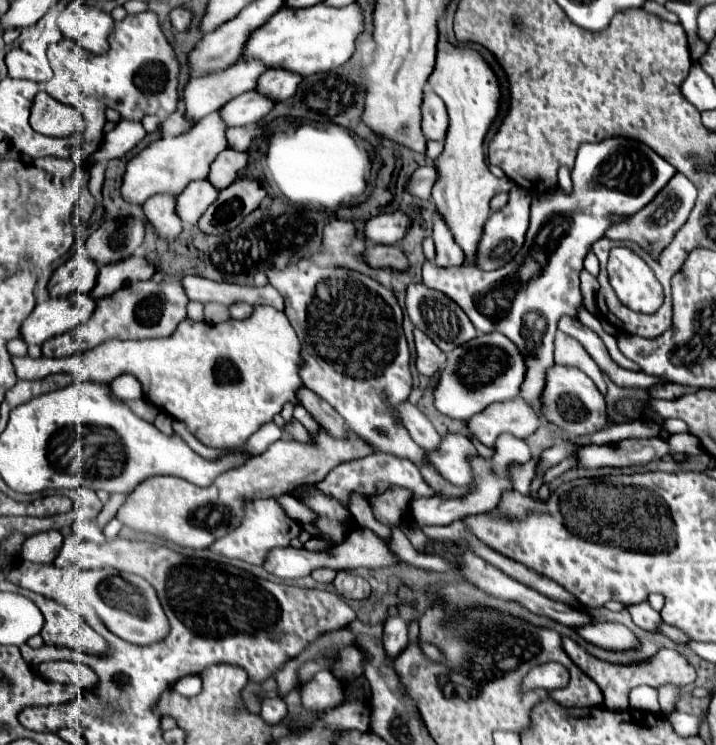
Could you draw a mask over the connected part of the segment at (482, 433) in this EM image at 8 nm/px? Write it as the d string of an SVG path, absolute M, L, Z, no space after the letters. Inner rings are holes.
M521 399L493 403L481 413L473 415L465 425L465 435L479 439L483 445L493 447L497 437L511 433L519 439L527 439L541 425L537 413L529 409Z

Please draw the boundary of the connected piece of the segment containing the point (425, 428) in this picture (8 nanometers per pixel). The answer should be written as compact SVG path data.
M409 401L401 403L399 411L399 419L403 421L403 425L409 429L411 439L421 445L425 451L435 451L441 443L441 435L435 431L435 427L429 423L429 419Z

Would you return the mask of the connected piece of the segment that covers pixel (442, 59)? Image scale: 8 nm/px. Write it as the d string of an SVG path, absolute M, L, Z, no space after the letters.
M439 33L437 65L429 77L429 83L443 99L449 113L445 149L435 161L437 181L433 185L433 199L439 213L445 217L445 221L449 221L453 237L457 237L457 243L465 251L465 261L473 265L473 249L477 249L481 229L491 215L491 197L497 193L507 193L515 185L511 179L497 179L489 171L483 153L483 139L499 115L501 85L495 71L479 51L449 43L445 33Z

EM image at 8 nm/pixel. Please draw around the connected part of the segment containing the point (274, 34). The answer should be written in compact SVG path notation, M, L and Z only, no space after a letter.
M323 3L305 9L281 7L265 25L261 25L249 35L241 57L259 59L269 69L285 69L307 77L313 73L337 69L345 61L349 61L355 51L355 39L361 31L363 15L357 3L339 9L325 7Z

